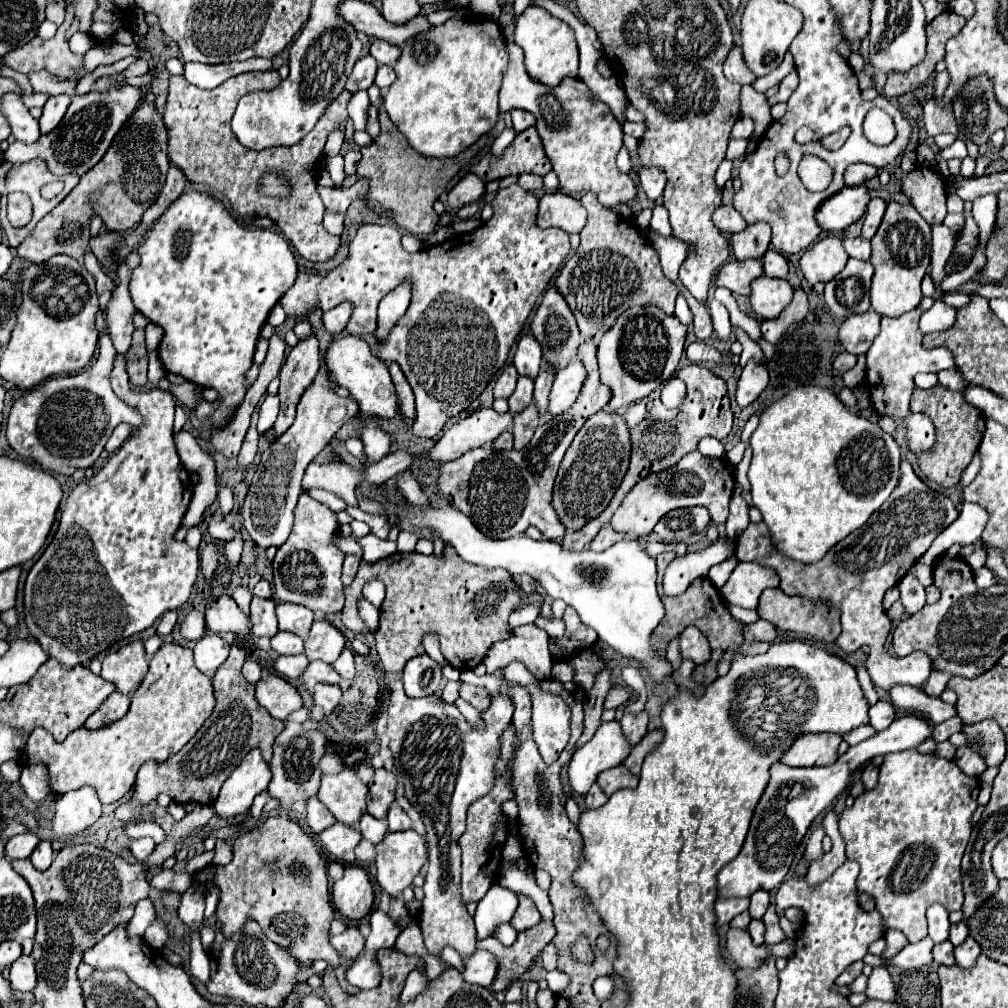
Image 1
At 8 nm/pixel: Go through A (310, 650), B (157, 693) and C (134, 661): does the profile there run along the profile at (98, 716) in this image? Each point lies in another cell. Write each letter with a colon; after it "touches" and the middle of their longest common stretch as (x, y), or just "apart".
A: apart
B: touches (113, 721)
C: touches (121, 693)

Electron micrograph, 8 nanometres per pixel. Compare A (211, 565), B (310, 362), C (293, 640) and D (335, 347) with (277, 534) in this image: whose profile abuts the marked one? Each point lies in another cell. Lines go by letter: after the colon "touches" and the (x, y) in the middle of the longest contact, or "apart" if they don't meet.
A: apart
B: touches (300, 398)
C: apart
D: touches (328, 374)

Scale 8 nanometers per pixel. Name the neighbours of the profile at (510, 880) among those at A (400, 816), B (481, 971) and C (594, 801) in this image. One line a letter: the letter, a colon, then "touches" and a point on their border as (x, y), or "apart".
A: apart
B: apart
C: apart

